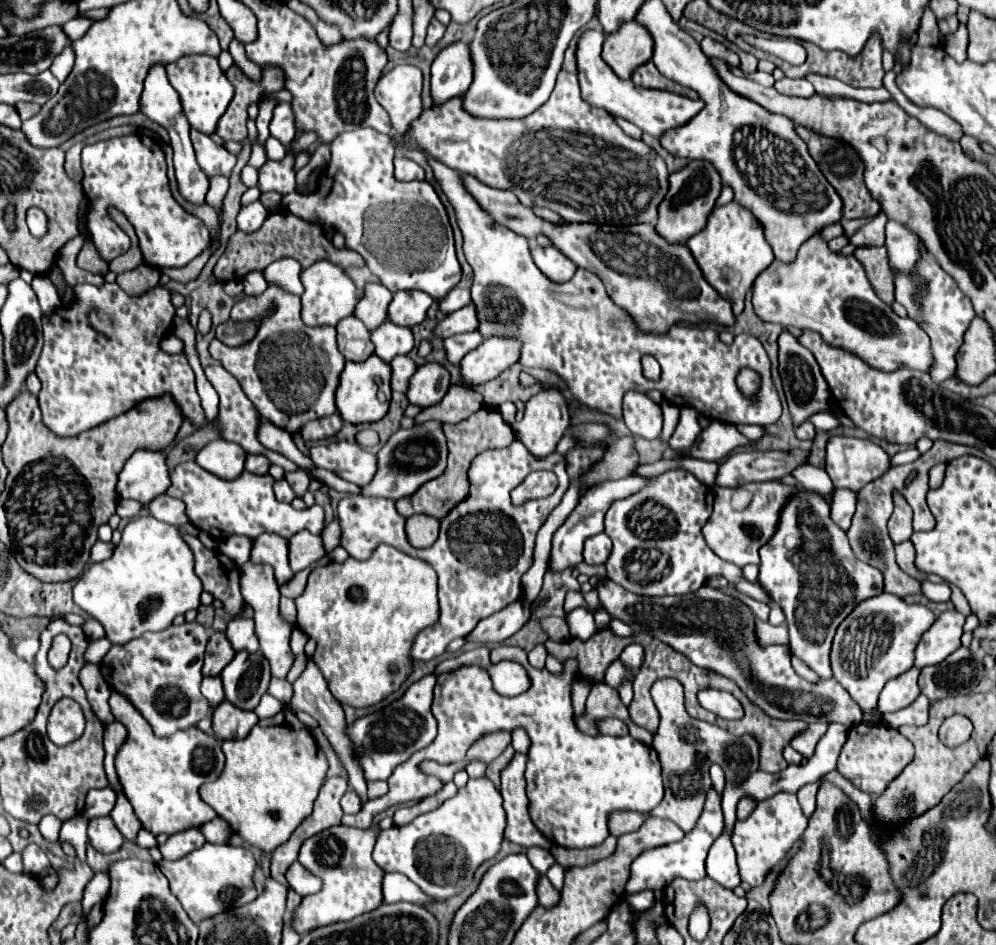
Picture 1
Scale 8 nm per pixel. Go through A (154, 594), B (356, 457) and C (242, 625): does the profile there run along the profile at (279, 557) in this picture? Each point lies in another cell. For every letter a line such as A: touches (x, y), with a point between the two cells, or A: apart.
A: apart
B: apart
C: apart

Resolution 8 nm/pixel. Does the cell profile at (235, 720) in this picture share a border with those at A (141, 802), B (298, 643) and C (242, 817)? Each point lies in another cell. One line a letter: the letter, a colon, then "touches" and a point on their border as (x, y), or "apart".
A: touches (216, 737)
B: apart
C: touches (241, 738)

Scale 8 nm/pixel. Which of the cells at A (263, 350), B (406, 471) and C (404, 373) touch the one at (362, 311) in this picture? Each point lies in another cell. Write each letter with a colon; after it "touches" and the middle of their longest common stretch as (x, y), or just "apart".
A: apart
B: apart
C: apart

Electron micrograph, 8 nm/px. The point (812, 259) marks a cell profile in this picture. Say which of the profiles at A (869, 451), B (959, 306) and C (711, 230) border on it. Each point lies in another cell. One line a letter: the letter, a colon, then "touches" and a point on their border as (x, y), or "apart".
A: apart
B: touches (928, 338)
C: touches (761, 272)

